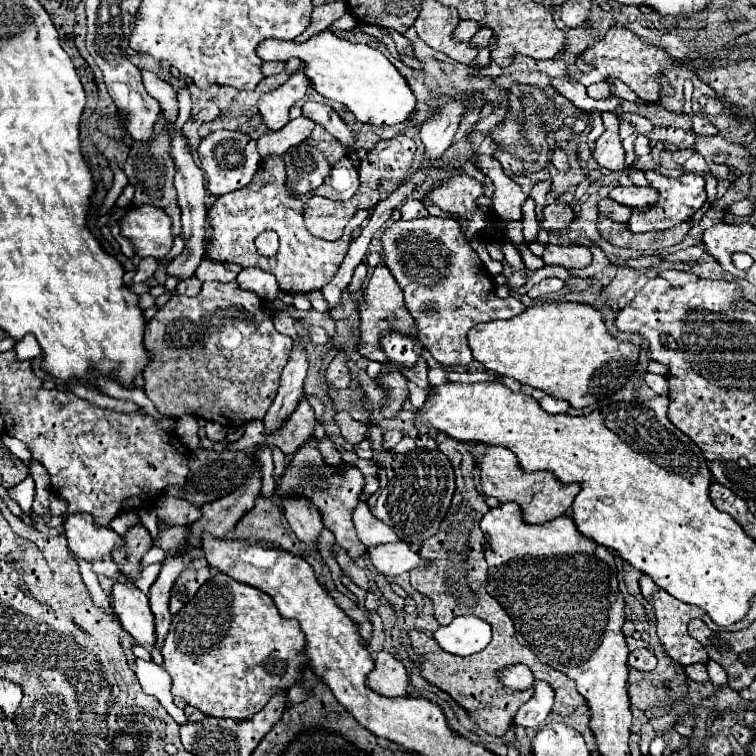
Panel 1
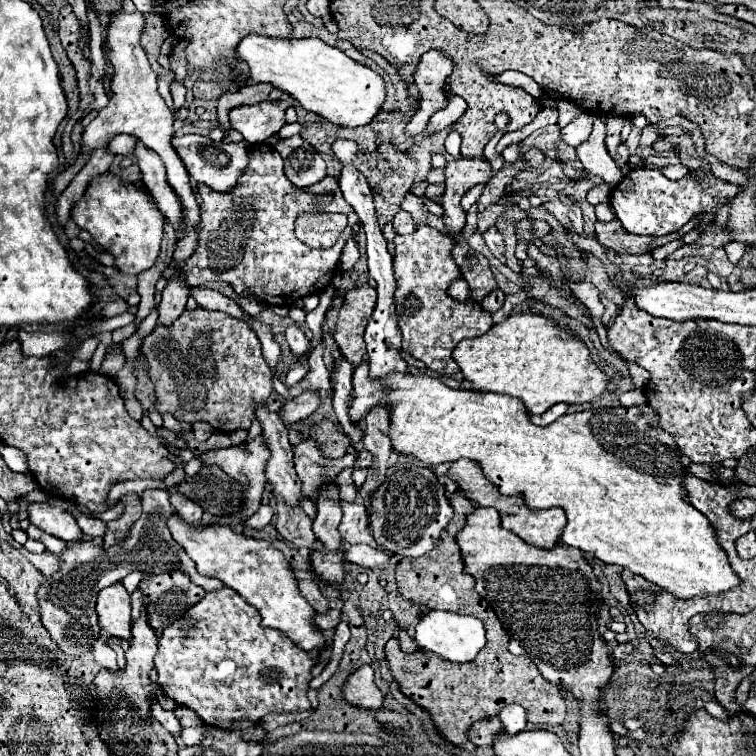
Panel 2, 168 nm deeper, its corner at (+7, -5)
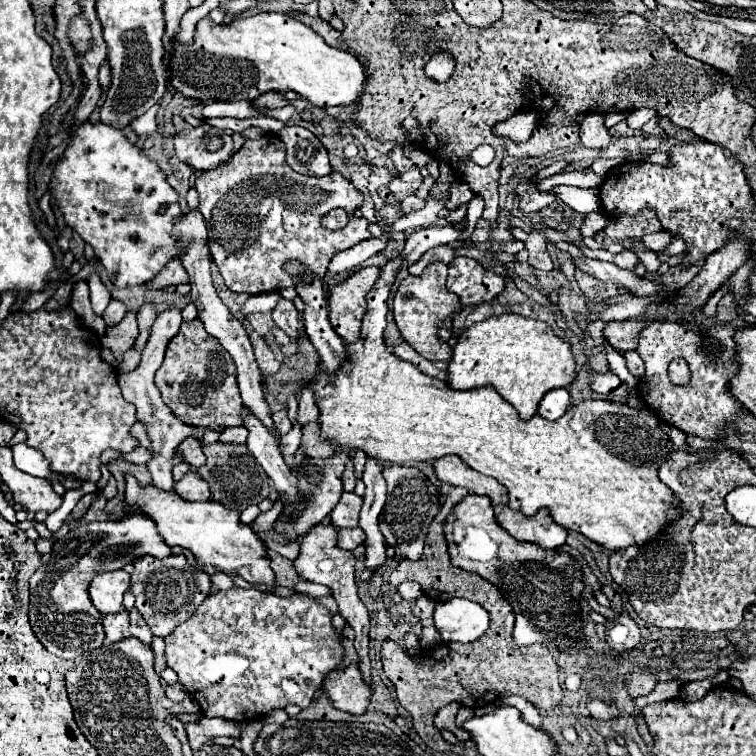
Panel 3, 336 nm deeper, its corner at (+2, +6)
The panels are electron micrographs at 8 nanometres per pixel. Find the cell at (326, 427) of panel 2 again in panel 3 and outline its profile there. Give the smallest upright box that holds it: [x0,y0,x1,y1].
[300,422,334,458]

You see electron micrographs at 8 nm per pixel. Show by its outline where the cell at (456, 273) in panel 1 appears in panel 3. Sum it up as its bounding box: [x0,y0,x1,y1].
[394,262,460,362]

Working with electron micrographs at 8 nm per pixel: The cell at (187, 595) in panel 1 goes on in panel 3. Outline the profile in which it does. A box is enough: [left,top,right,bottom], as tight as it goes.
[130,554,212,638]

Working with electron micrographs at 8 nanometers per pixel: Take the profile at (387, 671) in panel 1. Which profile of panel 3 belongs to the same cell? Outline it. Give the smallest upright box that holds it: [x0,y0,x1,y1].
[320,664,372,714]

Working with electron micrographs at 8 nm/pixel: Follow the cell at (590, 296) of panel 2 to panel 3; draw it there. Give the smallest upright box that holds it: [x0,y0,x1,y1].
[624,352,644,380]

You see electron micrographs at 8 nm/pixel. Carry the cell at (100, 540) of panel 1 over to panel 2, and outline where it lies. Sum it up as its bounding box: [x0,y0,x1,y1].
[29,503,85,543]

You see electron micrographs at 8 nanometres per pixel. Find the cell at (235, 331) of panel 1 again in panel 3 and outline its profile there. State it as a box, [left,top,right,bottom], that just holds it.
[154,320,242,430]

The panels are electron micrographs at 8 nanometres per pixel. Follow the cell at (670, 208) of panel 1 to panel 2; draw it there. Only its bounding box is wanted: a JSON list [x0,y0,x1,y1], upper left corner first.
[611,167,741,237]

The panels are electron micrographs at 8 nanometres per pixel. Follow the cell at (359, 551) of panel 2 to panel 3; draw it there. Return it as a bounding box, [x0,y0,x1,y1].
[338,528,364,552]

